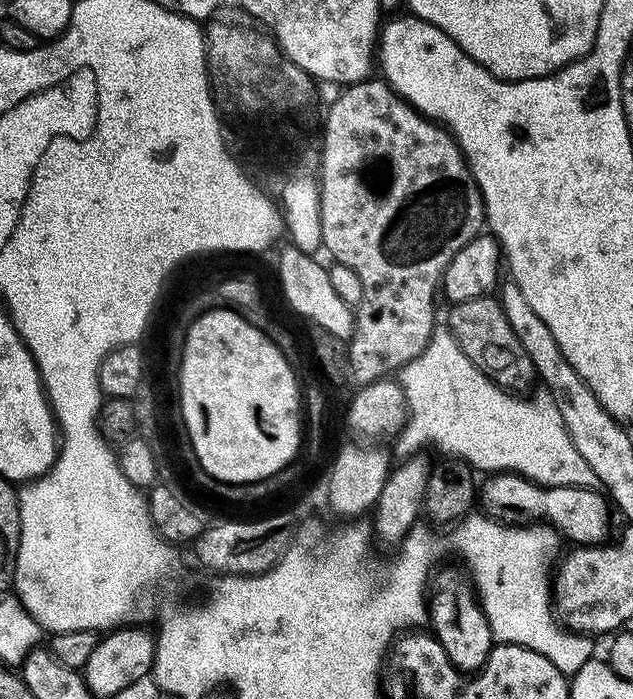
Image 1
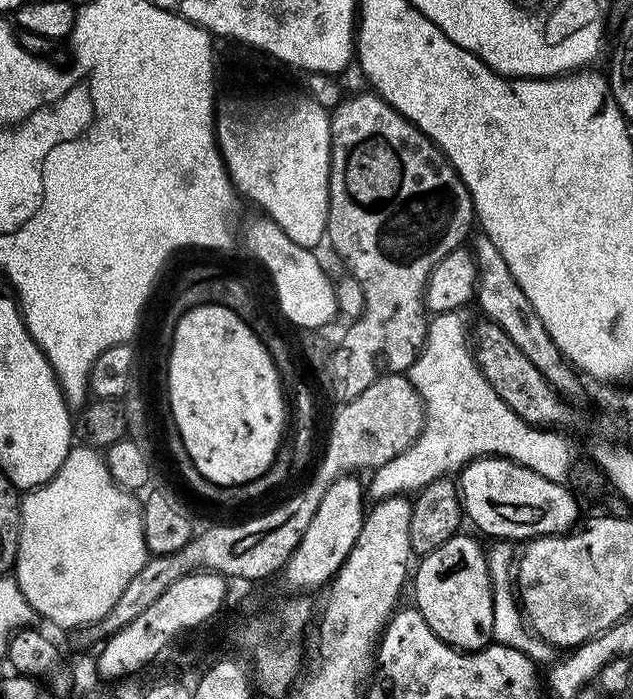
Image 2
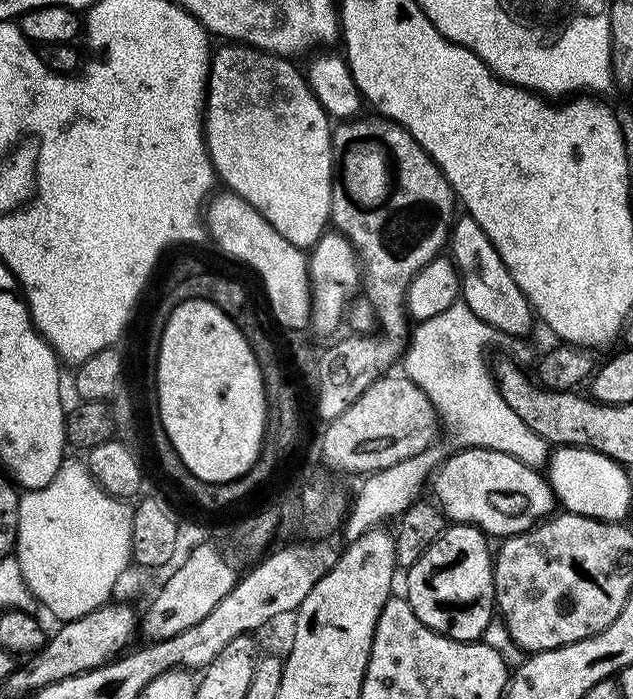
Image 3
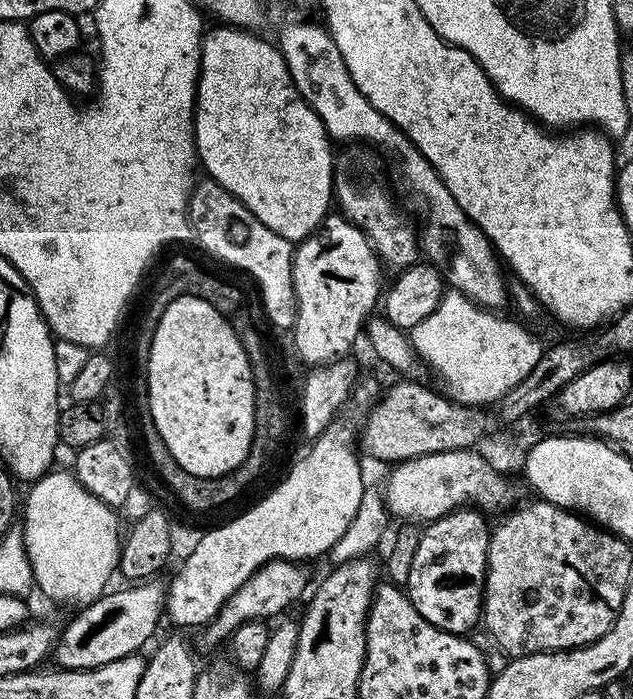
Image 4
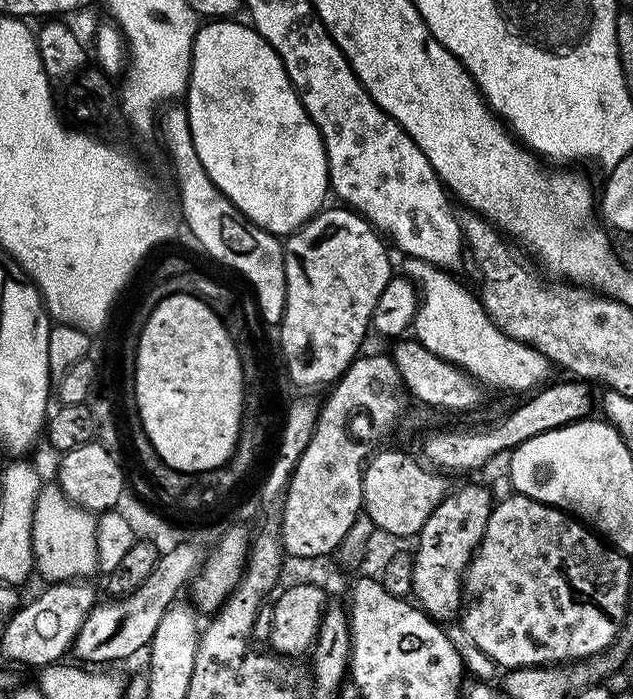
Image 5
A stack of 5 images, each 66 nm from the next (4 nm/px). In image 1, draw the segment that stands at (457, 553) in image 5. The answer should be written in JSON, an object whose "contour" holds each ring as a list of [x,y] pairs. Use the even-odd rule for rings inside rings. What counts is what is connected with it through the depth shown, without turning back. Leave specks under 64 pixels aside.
{"contour":[[[437,567],[430,584],[430,595],[426,600],[428,620],[432,628],[431,635],[446,650],[452,665],[462,674],[475,674],[486,662],[490,650],[494,647],[490,622],[470,591],[469,581],[463,567]]]}

